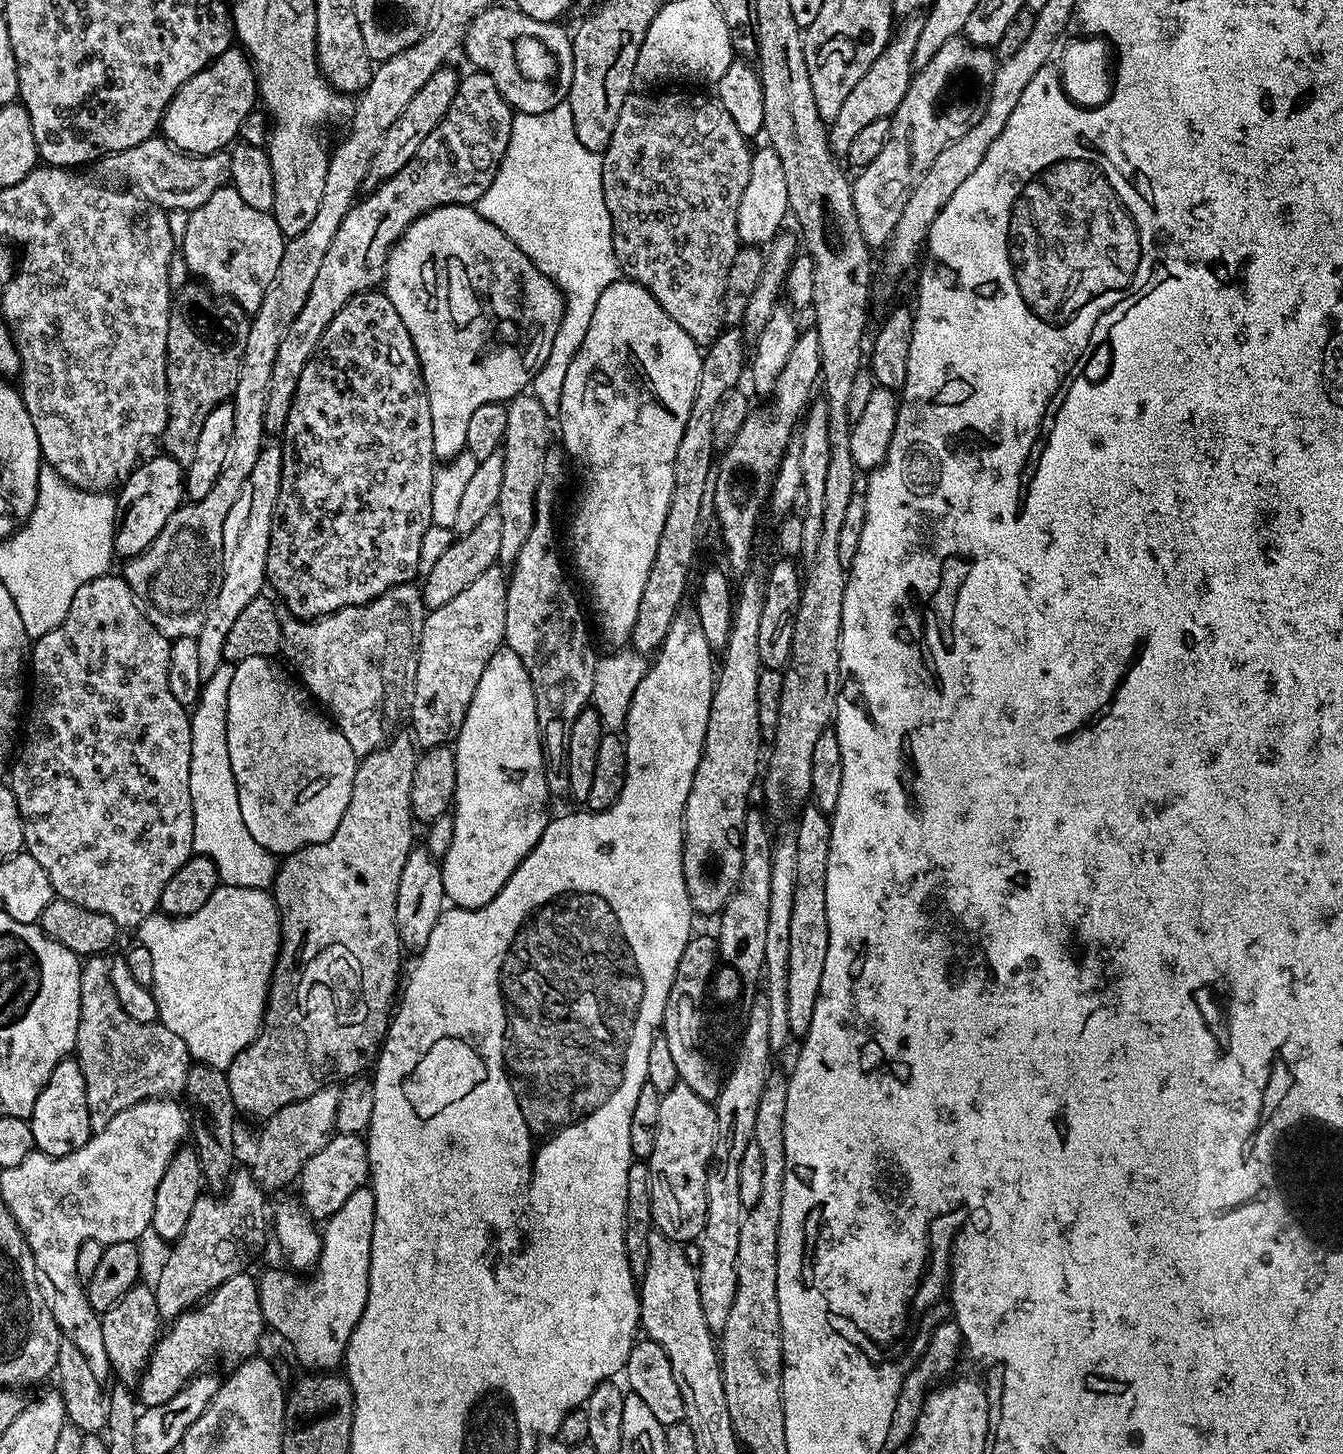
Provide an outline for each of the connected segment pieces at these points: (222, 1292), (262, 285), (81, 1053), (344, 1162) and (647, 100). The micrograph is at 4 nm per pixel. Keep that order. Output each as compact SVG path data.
M245 1270L234 1274L234 1278L226 1278L207 1300L167 1325L166 1331L157 1339L156 1349L150 1354L138 1385L138 1400L144 1408L170 1402L178 1390L185 1388L192 1377L200 1375L215 1360L235 1366L257 1355L256 1347L266 1333L266 1325L260 1306L260 1286L257 1277L250 1273Z
M225 186L214 190L202 206L187 213L184 224L184 264L193 272L197 281L203 282L216 293L233 300L242 310L255 314L258 306L262 306L262 298L266 298L266 286L274 282L274 273L278 270L278 262L282 262L282 254L286 237L284 231L278 226L276 217L271 211L263 212L248 206L242 200L238 190Z
M101 954L87 957L80 969L80 1017L74 1059L82 1066L82 1078L86 1078L86 1102L93 1133L101 1132L114 1114L138 1102L183 1093L190 1067L186 1042L178 1034L166 1030L159 1022L134 1022L118 1006L111 983L100 984L100 968L107 969L109 964L109 957Z
M336 1134L326 1146L322 1146L322 1150L318 1150L318 1154L314 1154L302 1166L298 1177L299 1199L313 1221L327 1222L341 1208L342 1202L346 1202L354 1190L365 1187L369 1180L368 1145L365 1137Z
M639 90L633 91L622 102L622 110L618 114L618 126L614 126L614 138L610 138L608 147L602 153L602 194L606 198L606 210L610 210L612 223L612 249L616 255L616 267L627 279L642 285L690 334L697 346L707 346L720 337L724 323L724 295L726 294L726 274L730 274L730 266L734 263L734 254L742 247L738 238L738 202L742 202L742 194L746 191L746 182L750 182L750 162L753 149L748 148L749 141L734 126L734 118L726 114L726 106L715 95L703 96L700 92L664 92L661 96L647 96Z

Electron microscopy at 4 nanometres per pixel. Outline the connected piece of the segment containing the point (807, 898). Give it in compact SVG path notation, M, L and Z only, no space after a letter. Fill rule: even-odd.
M808 802L799 809L800 821L794 825L798 842L798 878L794 885L794 918L790 918L790 975L786 982L787 1018L792 1036L802 1038L810 1030L814 1006L822 986L822 970L826 970L826 946L830 942L826 922L826 866L830 862L829 813Z

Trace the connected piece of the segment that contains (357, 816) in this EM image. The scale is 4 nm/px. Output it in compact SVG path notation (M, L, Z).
M397 734L392 737L388 743L381 746L378 750L374 750L368 756L363 757L356 765L356 773L354 774L354 790L350 794L350 806L346 806L346 814L342 814L342 822L338 822L338 830L334 830L334 834L326 842L318 842L311 844L305 848L298 849L297 852L290 852L287 856L279 861L276 869L276 878L270 889L272 899L276 902L276 908L280 912L280 957L276 960L276 965L272 971L272 981L268 987L268 1004L264 1007L264 1022L260 1025L260 1033L254 1038L254 1042L250 1042L245 1049L242 1049L233 1061L230 1062L226 1069L226 1075L230 1082L230 1098L234 1102L237 1113L248 1116L253 1116L257 1122L263 1122L271 1118L278 1110L282 1110L286 1106L290 1106L294 1102L298 1102L302 1098L306 1098L310 1094L314 1094L318 1090L329 1086L339 1085L341 1082L347 1082L353 1078L359 1077L363 1068L371 1069L374 1061L380 1054L380 1049L383 1045L385 1035L388 1031L390 1017L394 1012L394 1001L398 996L398 985L402 980L402 972L400 976L400 952L402 953L402 945L398 938L398 930L396 929L396 919L394 918L394 910L398 902L398 881L402 878L402 866L406 866L406 858L412 853L414 841L412 841L412 824L414 825L414 817L412 814L412 807L410 806L410 785L414 782L414 766L416 765L416 758L418 755L417 745L414 743L413 737L408 734Z

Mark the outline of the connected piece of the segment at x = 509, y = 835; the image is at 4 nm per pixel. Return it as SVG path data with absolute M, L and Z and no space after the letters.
M501 646L494 658L486 662L486 670L482 670L476 695L470 702L470 710L466 710L466 722L462 722L462 730L454 742L458 766L456 799L450 812L454 818L454 842L450 842L450 850L446 850L440 865L445 897L458 908L486 906L508 881L508 876L504 874L468 876L468 848L472 852L481 852L488 860L525 860L536 849L550 819L550 793L544 773L544 746L536 717L534 690L530 686L530 674L526 674L526 666L522 666L522 658L518 658L514 650Z

